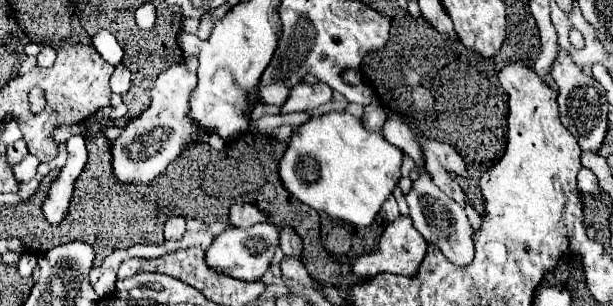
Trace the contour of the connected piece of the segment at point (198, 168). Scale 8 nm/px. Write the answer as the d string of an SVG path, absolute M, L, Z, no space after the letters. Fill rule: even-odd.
M96 115L86 121L86 145L90 155L94 155L86 169L82 171L80 181L74 183L74 193L70 199L70 209L66 211L64 219L58 225L50 225L46 217L16 217L20 223L20 237L28 249L28 253L42 255L54 249L60 243L70 241L84 241L94 249L94 267L100 267L104 257L114 249L128 249L136 243L142 245L156 245L162 243L162 229L168 215L182 215L186 219L198 219L204 225L214 221L228 223L228 209L234 203L250 203L264 211L272 225L278 229L292 227L304 243L304 253L300 261L304 267L324 267L328 263L328 253L320 241L320 225L314 231L314 217L316 211L296 203L294 199L294 213L292 213L292 197L284 191L278 179L276 163L282 159L286 151L286 143L276 141L270 135L260 133L242 133L238 139L232 139L232 145L226 145L222 151L212 149L208 143L196 145L196 163L190 163L188 155L180 155L170 163L170 167L150 185L146 187L130 187L126 183L118 183L114 173L110 171L112 159L112 141L106 139L104 129L116 125L114 119ZM94 127L98 127L96 133ZM294 217L294 223L292 223ZM302 227L302 231L300 231Z

